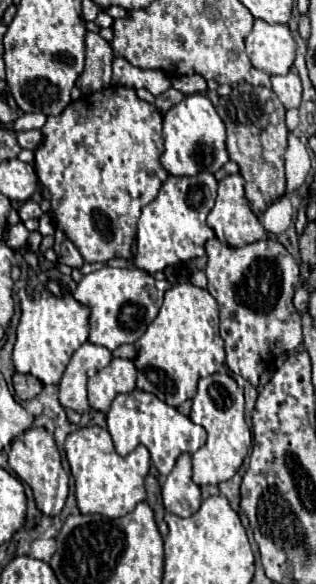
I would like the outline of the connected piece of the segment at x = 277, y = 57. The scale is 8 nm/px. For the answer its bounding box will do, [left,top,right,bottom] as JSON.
[246,20,294,74]

